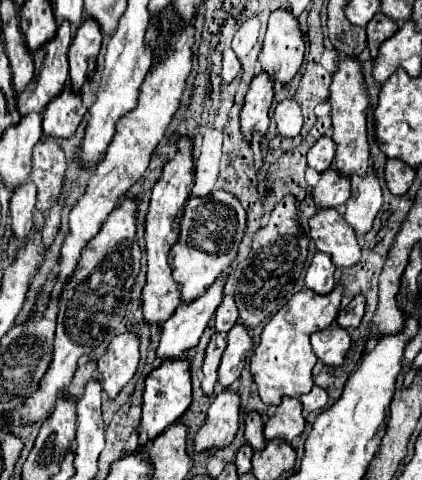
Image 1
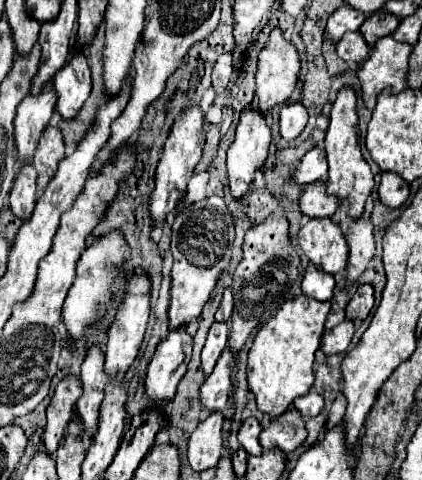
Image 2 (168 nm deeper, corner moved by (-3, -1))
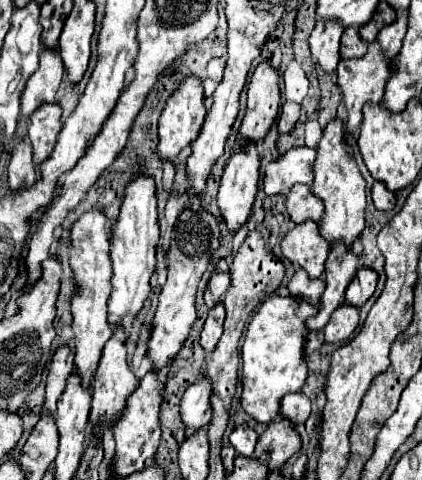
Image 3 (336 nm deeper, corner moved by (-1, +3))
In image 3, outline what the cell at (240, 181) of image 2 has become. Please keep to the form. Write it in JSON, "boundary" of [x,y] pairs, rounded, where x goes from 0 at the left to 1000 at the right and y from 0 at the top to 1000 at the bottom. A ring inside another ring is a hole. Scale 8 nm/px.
{"boundary":[[[578,298],[559,310],[531,348],[517,398],[517,431],[545,481],[564,481],[588,456],[616,373],[616,319],[607,298]]]}

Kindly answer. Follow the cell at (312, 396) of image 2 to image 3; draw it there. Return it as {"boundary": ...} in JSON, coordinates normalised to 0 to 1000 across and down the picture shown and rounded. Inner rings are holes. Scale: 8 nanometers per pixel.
{"boundary":[[[687,819],[668,831],[668,844],[664,844],[664,856],[673,869],[692,873],[697,885],[706,881],[720,881],[730,869],[735,869],[735,856],[739,856],[739,840],[735,831],[720,823],[720,819]]]}

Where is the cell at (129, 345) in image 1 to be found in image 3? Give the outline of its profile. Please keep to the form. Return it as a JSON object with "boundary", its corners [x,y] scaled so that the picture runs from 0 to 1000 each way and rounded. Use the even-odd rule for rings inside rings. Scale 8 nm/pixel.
{"boundary":[[[322,369],[294,406],[284,431],[284,452],[261,498],[261,535],[265,535],[265,615],[256,623],[256,673],[265,681],[294,677],[294,665],[322,665],[336,648],[346,623],[360,610],[355,577],[370,560],[370,510],[374,510],[374,448],[370,448],[370,402],[365,373]]]}

